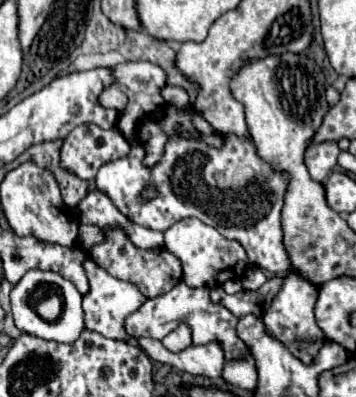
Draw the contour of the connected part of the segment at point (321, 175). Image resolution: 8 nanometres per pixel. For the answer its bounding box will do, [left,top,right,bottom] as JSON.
[306,141,340,183]

